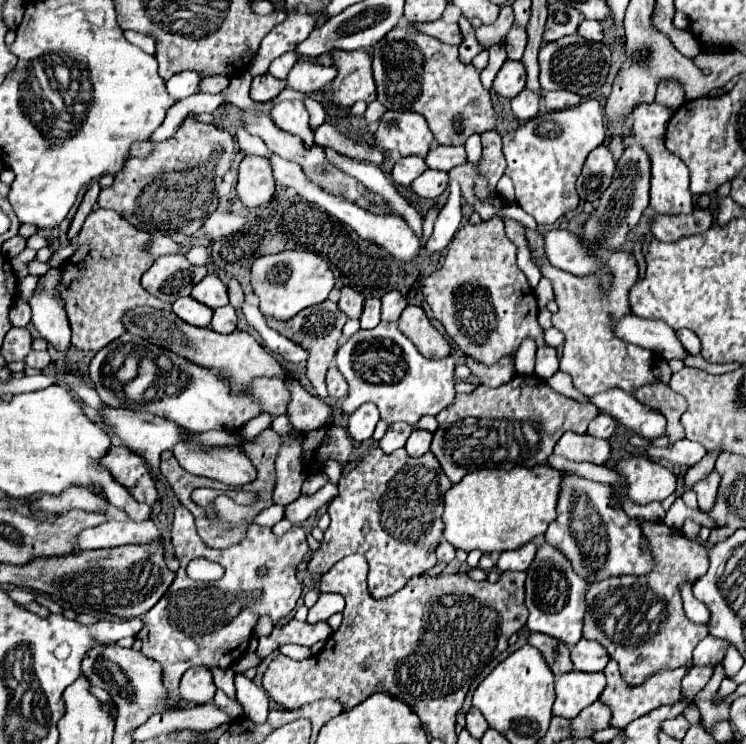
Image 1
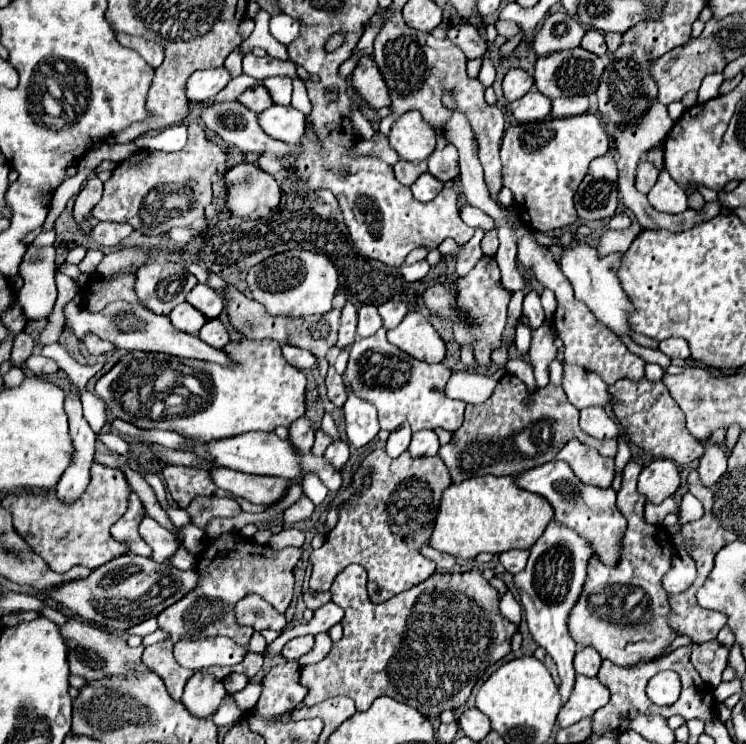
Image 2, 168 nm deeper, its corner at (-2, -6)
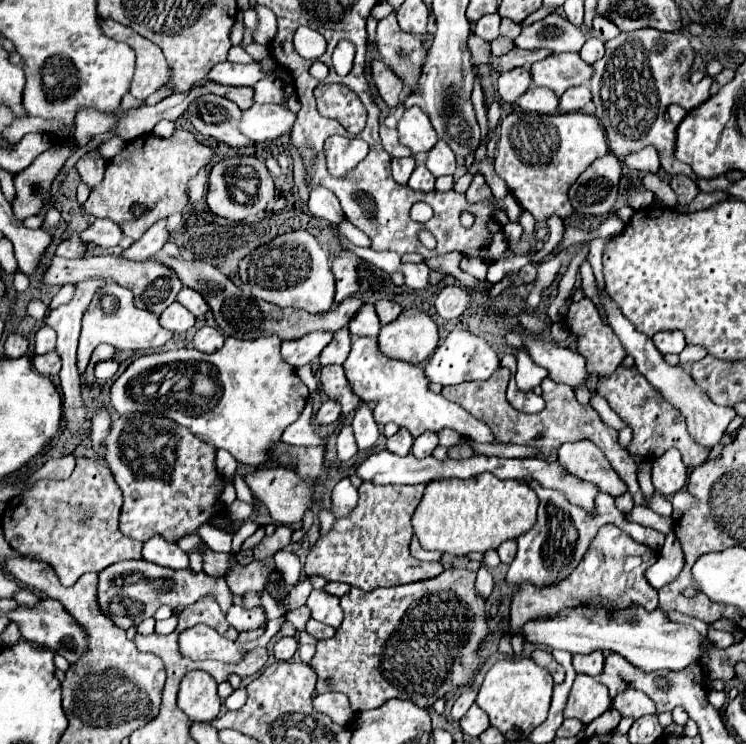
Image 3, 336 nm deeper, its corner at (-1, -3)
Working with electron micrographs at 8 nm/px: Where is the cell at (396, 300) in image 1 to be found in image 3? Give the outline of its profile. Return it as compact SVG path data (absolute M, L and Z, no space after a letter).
M379 300L379 302L375 302L375 310L377 310L381 324L389 324L391 320L395 320L399 316L401 306L391 302L391 300Z

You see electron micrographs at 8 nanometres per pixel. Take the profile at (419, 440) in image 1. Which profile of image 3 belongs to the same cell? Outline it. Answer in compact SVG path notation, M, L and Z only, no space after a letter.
M425 432L419 438L415 438L415 444L413 444L411 452L413 452L413 456L425 458L425 456L431 456L435 448L437 448L437 434Z

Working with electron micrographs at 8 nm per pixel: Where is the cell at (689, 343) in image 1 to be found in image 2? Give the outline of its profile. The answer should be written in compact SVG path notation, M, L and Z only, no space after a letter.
M670 337L660 341L660 351L666 353L670 359L688 359L690 357L690 345L682 337Z

